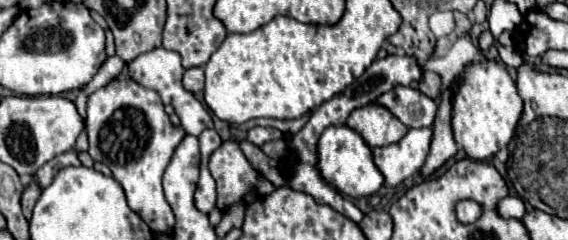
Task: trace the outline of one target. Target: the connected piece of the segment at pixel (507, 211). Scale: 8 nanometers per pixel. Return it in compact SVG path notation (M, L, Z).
M506 197L498 203L498 213L502 217L514 217L514 219L522 219L524 217L524 201L520 201L520 197Z

